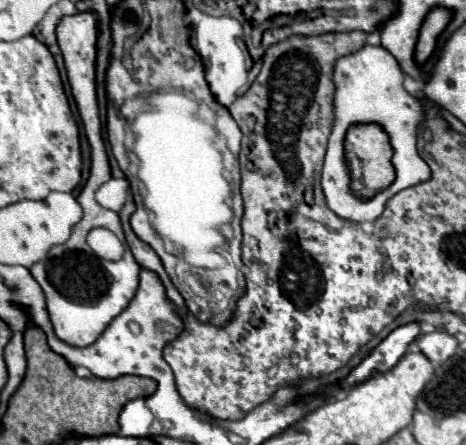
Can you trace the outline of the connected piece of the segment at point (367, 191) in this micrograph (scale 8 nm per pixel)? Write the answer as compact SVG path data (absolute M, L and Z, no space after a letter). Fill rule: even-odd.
M376 123L352 125L348 129L346 141L344 141L344 159L352 175L352 193L360 199L370 199L372 195L376 195L376 191L388 189L396 179L396 171L392 167L392 145L388 143L388 133L382 127L376 127Z

